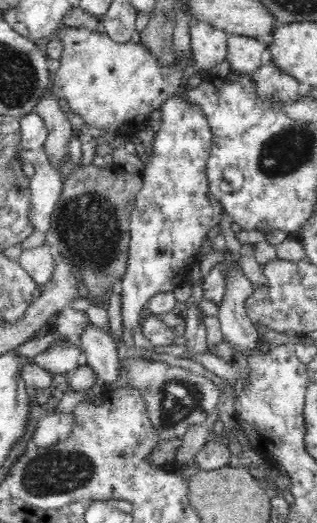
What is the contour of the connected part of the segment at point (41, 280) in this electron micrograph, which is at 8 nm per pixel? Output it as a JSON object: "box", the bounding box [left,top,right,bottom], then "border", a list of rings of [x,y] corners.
{"box":[17,244,56,288],"border":[[[44,244],[35,249],[23,250],[17,260],[39,288],[42,288],[54,272],[56,255],[49,244]]]}

